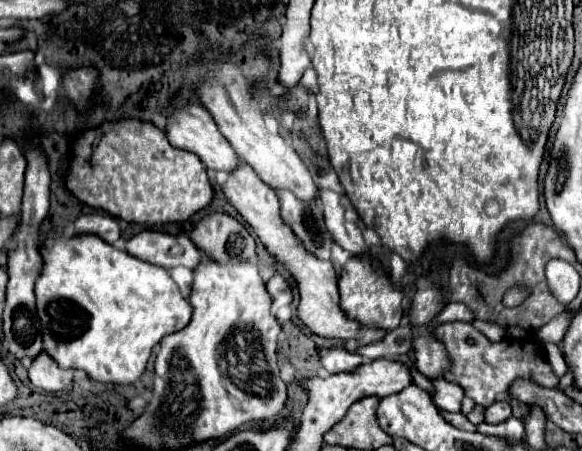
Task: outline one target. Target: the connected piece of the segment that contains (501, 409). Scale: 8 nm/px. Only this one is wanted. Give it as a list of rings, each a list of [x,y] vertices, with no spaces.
[[[495,401],[485,409],[485,421],[487,423],[501,423],[507,417],[511,417],[511,407],[507,401]]]

